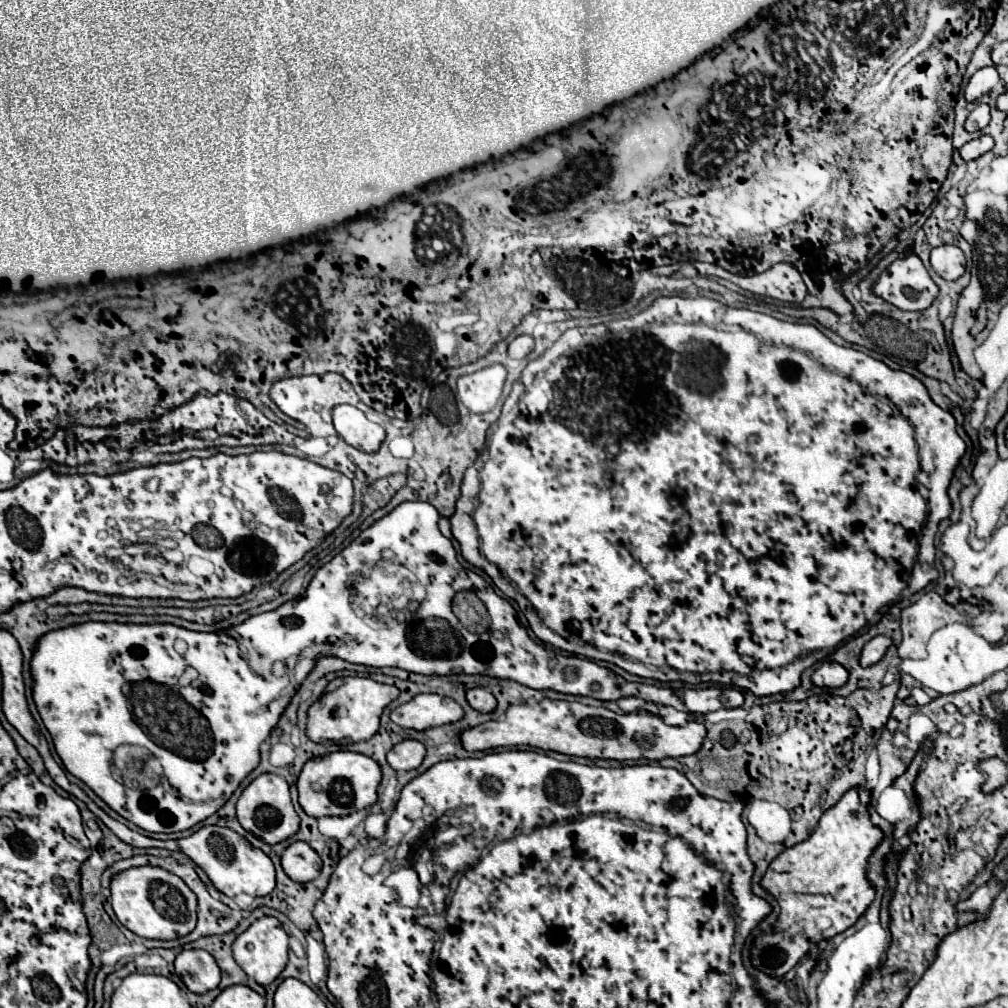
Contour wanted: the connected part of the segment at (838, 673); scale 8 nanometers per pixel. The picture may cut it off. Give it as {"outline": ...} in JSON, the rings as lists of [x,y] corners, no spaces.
{"outline":[[[824,661],[812,675],[814,685],[818,687],[842,687],[848,681],[848,671],[840,665],[840,663],[832,663],[832,661]]]}

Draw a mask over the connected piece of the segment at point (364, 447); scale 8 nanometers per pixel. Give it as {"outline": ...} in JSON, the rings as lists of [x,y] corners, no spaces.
{"outline":[[[338,405],[334,409],[334,427],[348,445],[364,453],[376,453],[386,437],[380,425],[370,423],[366,415],[352,405]]]}

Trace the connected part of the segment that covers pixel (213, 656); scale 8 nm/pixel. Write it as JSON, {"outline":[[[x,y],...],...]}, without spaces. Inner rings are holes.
{"outline":[[[408,501],[398,505],[390,515],[378,519],[370,529],[362,531],[340,555],[330,563],[320,567],[310,581],[304,597],[280,605],[274,611],[260,613],[244,621],[242,625],[230,627],[228,631],[218,633],[196,633],[176,625],[124,625],[124,623],[84,623],[66,627],[66,631],[50,631],[32,659],[32,677],[34,677],[34,703],[38,713],[54,739],[54,747],[64,767],[84,781],[104,803],[108,803],[118,815],[132,821],[144,831],[152,833],[176,833],[192,829],[196,823],[202,823],[206,817],[214,815],[238,789],[238,785],[252,773],[260,763],[260,743],[266,741],[270,731],[276,727],[280,715],[292,701],[294,693],[314,669],[316,659],[322,655],[340,657],[348,663],[368,665],[368,667],[398,667],[404,671],[420,675],[488,675],[496,679],[512,679],[532,689],[552,689],[570,695],[588,695],[594,699],[618,701],[622,697],[640,697],[652,703],[670,705],[680,711],[690,713],[710,713],[722,707],[732,709],[744,703],[744,695],[734,687],[708,687],[708,689],[688,689],[688,695],[680,699],[672,689],[630,683],[620,675],[612,673],[606,667],[596,665],[590,659],[580,659],[576,655],[560,655],[552,649],[546,649],[534,643],[528,637],[528,631],[516,621],[514,607],[498,597],[494,589],[478,575],[460,577],[464,571],[456,559],[456,551],[438,529],[438,511],[430,503]],[[382,551],[394,551],[394,563],[410,569],[418,581],[426,587],[426,599],[418,607],[416,621],[400,623],[392,629],[372,629],[368,627],[350,607],[350,591],[346,587],[348,577],[362,569],[366,563],[376,563],[382,559]],[[458,591],[476,591],[476,595],[488,607],[492,619],[492,631],[488,639],[478,641],[476,635],[464,631],[458,619],[452,617],[450,603]],[[184,639],[188,643],[188,653],[180,657],[174,649],[174,641]],[[342,641],[348,649],[316,649],[330,647]],[[282,661],[286,665],[284,675],[272,673],[274,663]],[[184,667],[196,667],[200,673],[194,683],[188,687],[178,687],[178,679]],[[206,721],[212,735],[206,735]],[[120,745],[138,745],[146,747],[154,757],[158,757],[164,777],[174,789],[154,789],[154,791],[126,791],[124,785],[112,779],[110,765],[112,753]]]}

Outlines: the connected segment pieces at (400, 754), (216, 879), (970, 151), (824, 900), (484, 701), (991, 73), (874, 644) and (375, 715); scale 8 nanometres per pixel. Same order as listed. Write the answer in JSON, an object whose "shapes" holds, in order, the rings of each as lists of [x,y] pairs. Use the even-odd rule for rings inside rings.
{"shapes":[[[[406,739],[390,749],[388,763],[394,771],[410,771],[410,769],[420,767],[424,755],[426,755],[426,749],[420,741]]],[[[202,827],[190,837],[168,841],[168,849],[178,849],[186,853],[212,881],[212,885],[228,897],[236,897],[238,893],[248,893],[252,897],[264,897],[276,887],[276,871],[270,857],[254,849],[244,837],[228,827]]],[[[982,135],[982,137],[976,137],[970,143],[966,143],[960,151],[960,157],[964,161],[972,161],[972,159],[978,159],[980,155],[988,153],[992,147],[994,147],[994,139],[990,139],[988,135]]],[[[854,787],[844,793],[844,797],[820,817],[818,827],[806,841],[786,849],[770,863],[762,887],[778,899],[782,913],[772,933],[762,931],[754,939],[752,963],[756,969],[772,977],[782,977],[810,951],[812,943],[830,939],[852,927],[874,901],[876,891],[866,871],[872,851],[884,841],[884,833],[872,823],[866,805],[858,799],[858,791],[860,789]],[[820,917],[830,919],[832,925],[826,929],[818,927]]],[[[474,687],[466,693],[466,699],[470,703],[472,709],[480,711],[480,713],[492,713],[496,709],[496,699],[490,691],[486,691],[484,687]]],[[[984,67],[984,69],[976,71],[966,85],[966,101],[972,103],[972,101],[980,99],[982,95],[990,93],[994,89],[994,85],[998,83],[998,79],[1000,77],[998,77],[996,67]]],[[[878,635],[878,637],[870,639],[870,641],[866,643],[866,647],[862,649],[862,657],[860,657],[862,667],[870,667],[870,665],[878,663],[878,661],[884,657],[884,653],[886,653],[886,649],[888,649],[890,645],[892,645],[892,639],[886,637],[886,635]]],[[[346,677],[338,689],[326,691],[308,709],[308,729],[306,729],[308,737],[314,743],[324,743],[324,741],[338,743],[342,739],[348,739],[352,743],[366,741],[376,735],[376,731],[380,727],[382,711],[398,695],[400,695],[400,691],[394,685],[382,685],[372,679],[364,679],[364,677]]]]}

